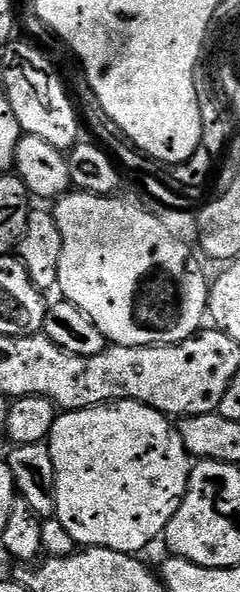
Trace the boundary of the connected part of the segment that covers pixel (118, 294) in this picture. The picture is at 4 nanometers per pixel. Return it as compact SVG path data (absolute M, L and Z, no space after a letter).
M72 190L55 201L54 215L62 234L62 262L58 262L59 295L78 306L78 310L102 330L109 345L129 348L181 344L205 327L210 280L204 277L201 257L194 248L192 253L191 246L179 240L154 213L147 212L140 204L131 204L124 194L99 196L93 192Z

